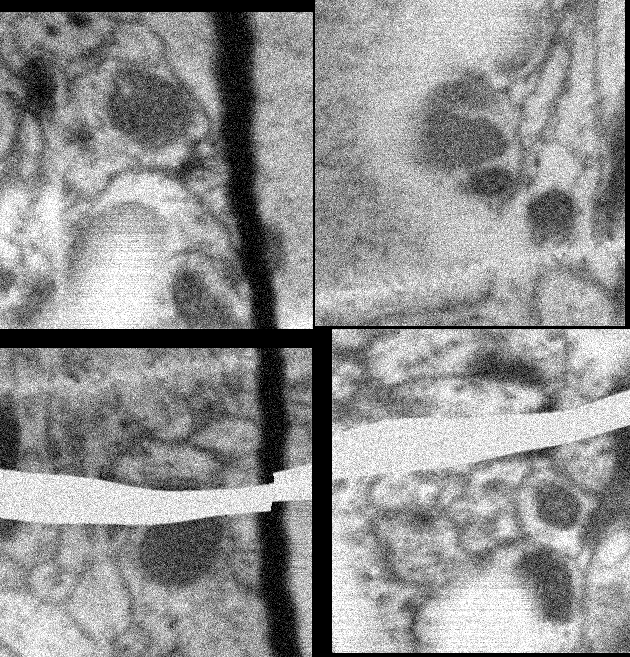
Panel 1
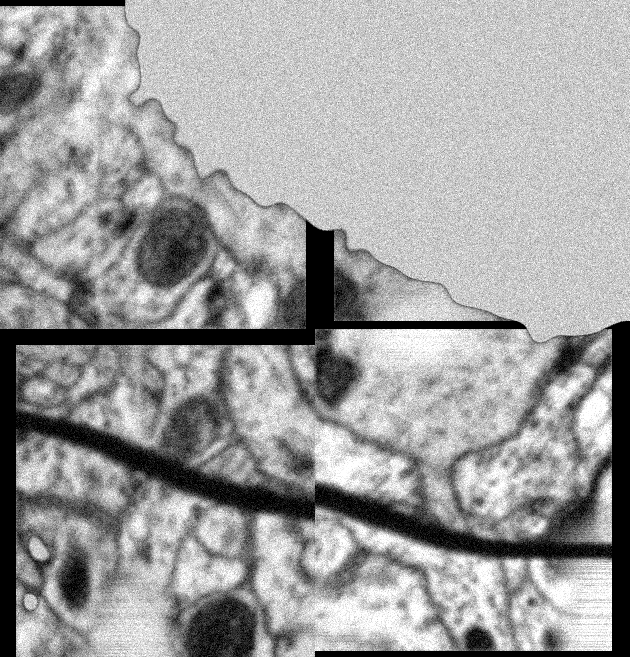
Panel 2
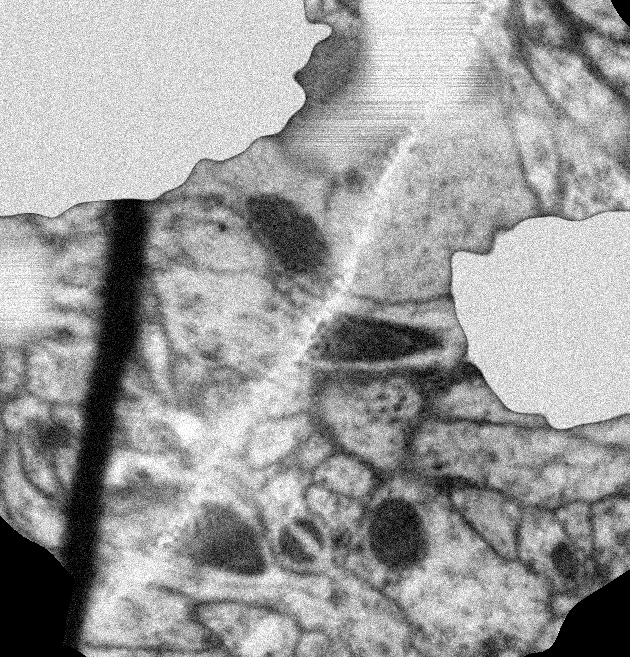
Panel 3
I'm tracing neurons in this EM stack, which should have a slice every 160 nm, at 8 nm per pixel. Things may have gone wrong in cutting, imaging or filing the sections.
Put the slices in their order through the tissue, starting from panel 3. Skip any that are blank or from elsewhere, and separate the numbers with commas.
3, 2, 1

